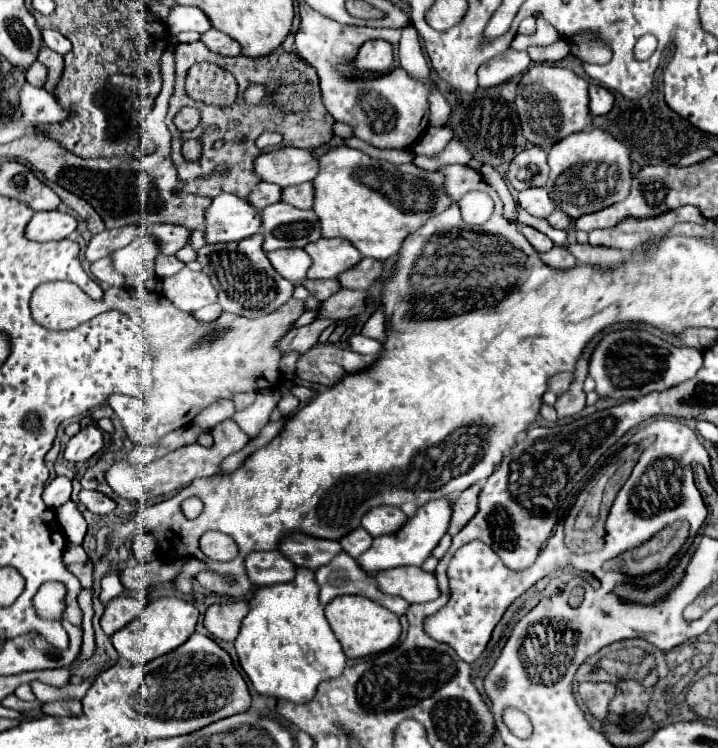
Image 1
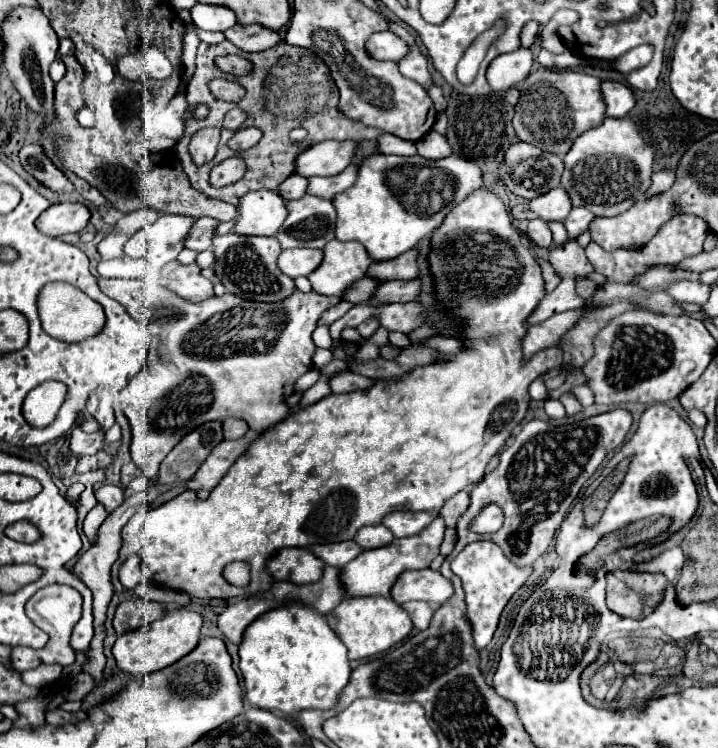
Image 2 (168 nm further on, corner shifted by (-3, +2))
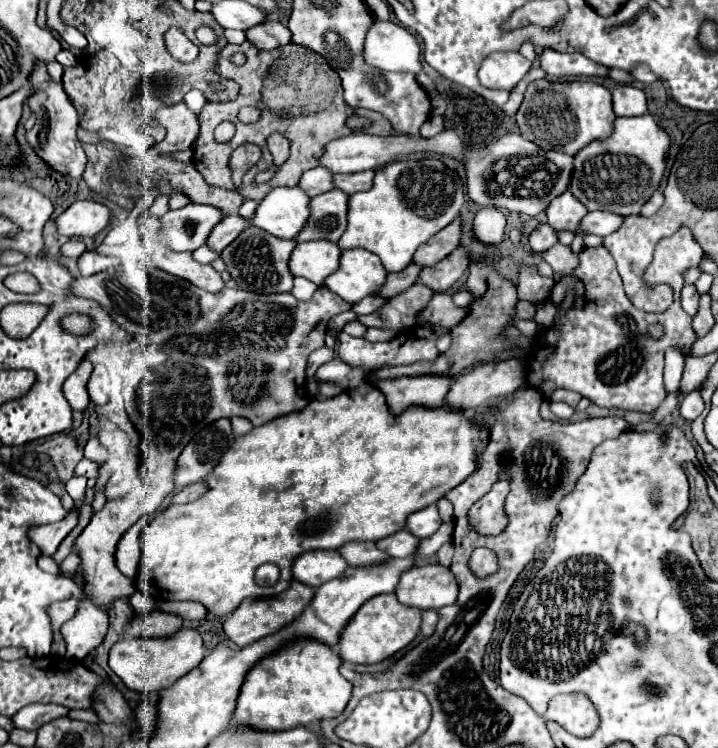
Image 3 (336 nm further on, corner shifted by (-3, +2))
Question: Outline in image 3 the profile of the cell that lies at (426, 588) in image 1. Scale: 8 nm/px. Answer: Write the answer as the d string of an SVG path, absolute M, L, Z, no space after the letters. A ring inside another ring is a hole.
M420 565L402 573L396 587L398 601L418 609L440 609L458 597L458 583L442 565Z

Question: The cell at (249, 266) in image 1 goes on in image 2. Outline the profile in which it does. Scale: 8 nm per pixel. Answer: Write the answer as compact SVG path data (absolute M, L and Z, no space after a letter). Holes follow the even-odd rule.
M238 233L216 235L214 253L216 253L214 273L228 293L272 303L286 299L296 289L294 281L276 267L276 259L282 253L282 247L276 237L246 237Z

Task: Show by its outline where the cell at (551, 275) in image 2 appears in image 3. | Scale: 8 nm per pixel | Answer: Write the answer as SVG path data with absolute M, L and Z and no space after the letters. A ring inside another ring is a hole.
M550 299L544 300L536 306L537 311L534 316L534 320L539 326L543 328L548 328L552 325L554 321L554 316L556 314L556 308Z

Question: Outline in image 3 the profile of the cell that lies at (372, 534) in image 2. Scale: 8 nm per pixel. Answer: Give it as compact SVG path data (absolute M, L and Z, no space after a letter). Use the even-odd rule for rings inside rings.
M404 529L404 531L396 531L396 535L388 535L388 539L376 541L376 547L380 547L380 551L388 551L388 555L392 557L408 557L414 555L418 541L420 541L418 537L414 537Z

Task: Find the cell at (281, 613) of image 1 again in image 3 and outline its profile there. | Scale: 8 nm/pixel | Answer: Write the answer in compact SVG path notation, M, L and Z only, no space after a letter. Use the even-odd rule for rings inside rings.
M292 639L288 647L254 663L240 687L232 723L262 731L284 731L312 721L338 717L350 701L352 683L340 675L342 659L334 647L314 643L316 639Z

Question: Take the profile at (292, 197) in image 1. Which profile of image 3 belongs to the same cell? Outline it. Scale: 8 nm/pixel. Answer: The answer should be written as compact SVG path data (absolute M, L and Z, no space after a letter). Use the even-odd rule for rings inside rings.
M362 171L362 173L350 173L350 175L334 175L332 183L336 189L352 195L358 191L368 191L372 187L374 171Z

